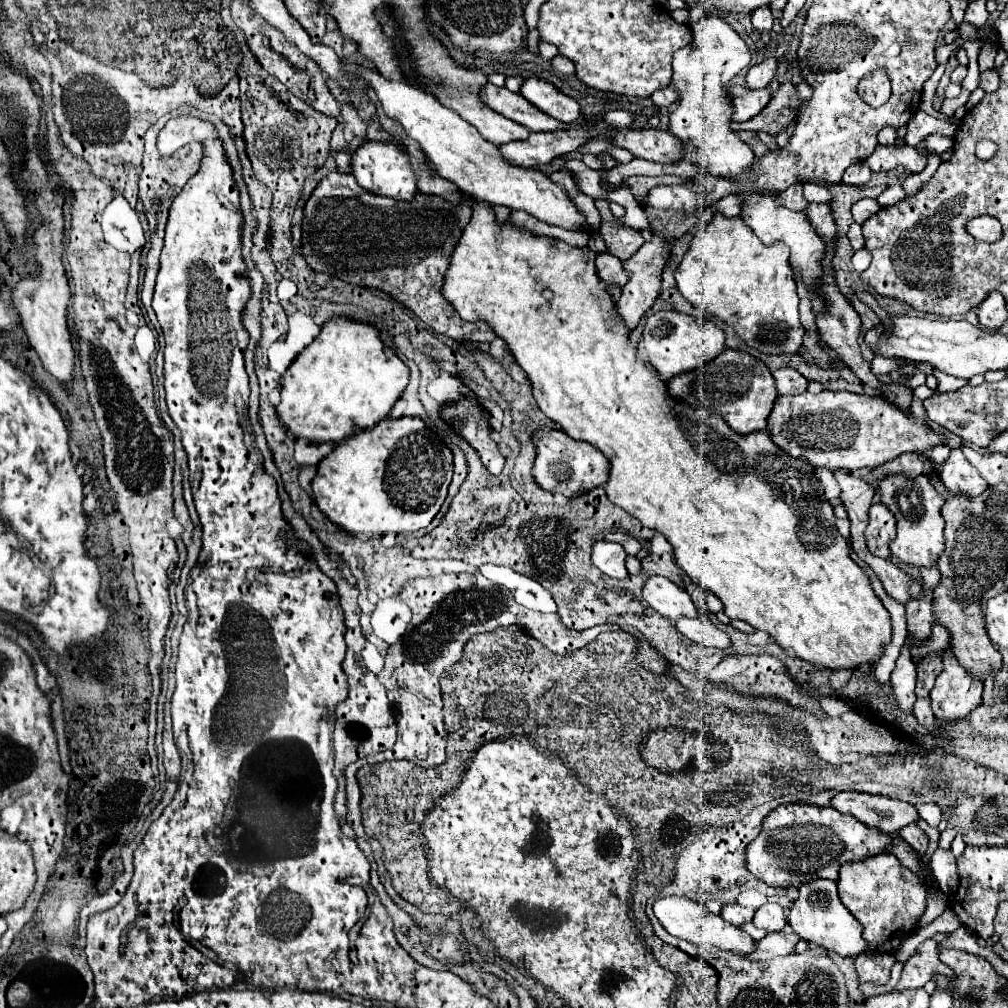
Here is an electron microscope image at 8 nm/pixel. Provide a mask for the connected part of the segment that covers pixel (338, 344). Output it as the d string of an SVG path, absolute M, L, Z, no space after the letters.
M333 317L285 371L277 413L295 437L307 437L313 443L341 443L357 429L369 429L385 419L407 383L409 367L393 349L385 347L375 325Z

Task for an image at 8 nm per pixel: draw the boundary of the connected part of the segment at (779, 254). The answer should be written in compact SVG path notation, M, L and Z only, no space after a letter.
M713 213L713 219L691 241L675 279L681 295L695 307L727 323L737 319L733 327L751 349L763 353L797 353L801 349L805 329L797 311L799 297L789 267L789 247L785 243L765 245L743 217Z

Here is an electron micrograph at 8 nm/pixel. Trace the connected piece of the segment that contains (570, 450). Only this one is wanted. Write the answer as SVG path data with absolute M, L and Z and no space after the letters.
M541 427L535 431L533 437L535 437L533 441L535 441L537 457L535 457L531 475L543 491L563 493L565 497L579 497L599 485L607 483L609 463L607 463L607 457L603 457L603 453L597 451L595 447L591 447L583 441L575 441L567 433L553 429L553 427Z

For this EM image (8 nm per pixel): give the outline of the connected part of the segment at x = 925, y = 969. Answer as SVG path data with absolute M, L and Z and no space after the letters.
M927 939L923 941L917 951L913 953L913 957L903 965L903 975L901 981L895 989L917 989L923 987L927 981L931 981L931 975L941 973L945 977L953 977L955 971L951 967L947 967L941 959L939 959L939 945L935 939Z

